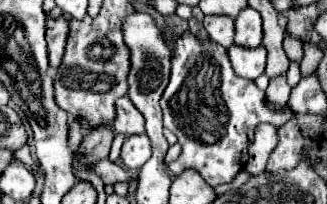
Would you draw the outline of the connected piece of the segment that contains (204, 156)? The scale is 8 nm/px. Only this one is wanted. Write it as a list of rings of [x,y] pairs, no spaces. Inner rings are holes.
[[[185,30],[173,48],[173,68],[171,68],[171,80],[161,96],[161,110],[163,110],[163,124],[175,136],[179,138],[181,144],[181,154],[177,160],[169,162],[167,168],[171,174],[181,174],[185,168],[195,168],[203,180],[209,186],[219,186],[225,182],[231,182],[237,172],[247,164],[247,148],[254,139],[254,132],[257,124],[261,122],[271,122],[275,126],[283,126],[293,112],[285,114],[285,118],[279,112],[273,112],[267,108],[267,98],[265,92],[255,86],[253,80],[239,78],[229,62],[227,50],[221,48],[213,40],[199,40],[191,30]]]

